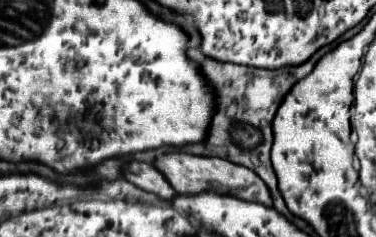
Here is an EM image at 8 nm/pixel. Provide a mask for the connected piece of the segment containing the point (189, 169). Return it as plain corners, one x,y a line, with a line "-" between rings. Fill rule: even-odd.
169,152
169,154
161,154
155,160
155,168
165,176
165,180
169,180
171,188
177,194
199,194
203,190
215,190
219,194
271,206
271,194
265,182
253,170
233,164
229,160
223,160
223,158
205,158
205,156
193,156
187,152

